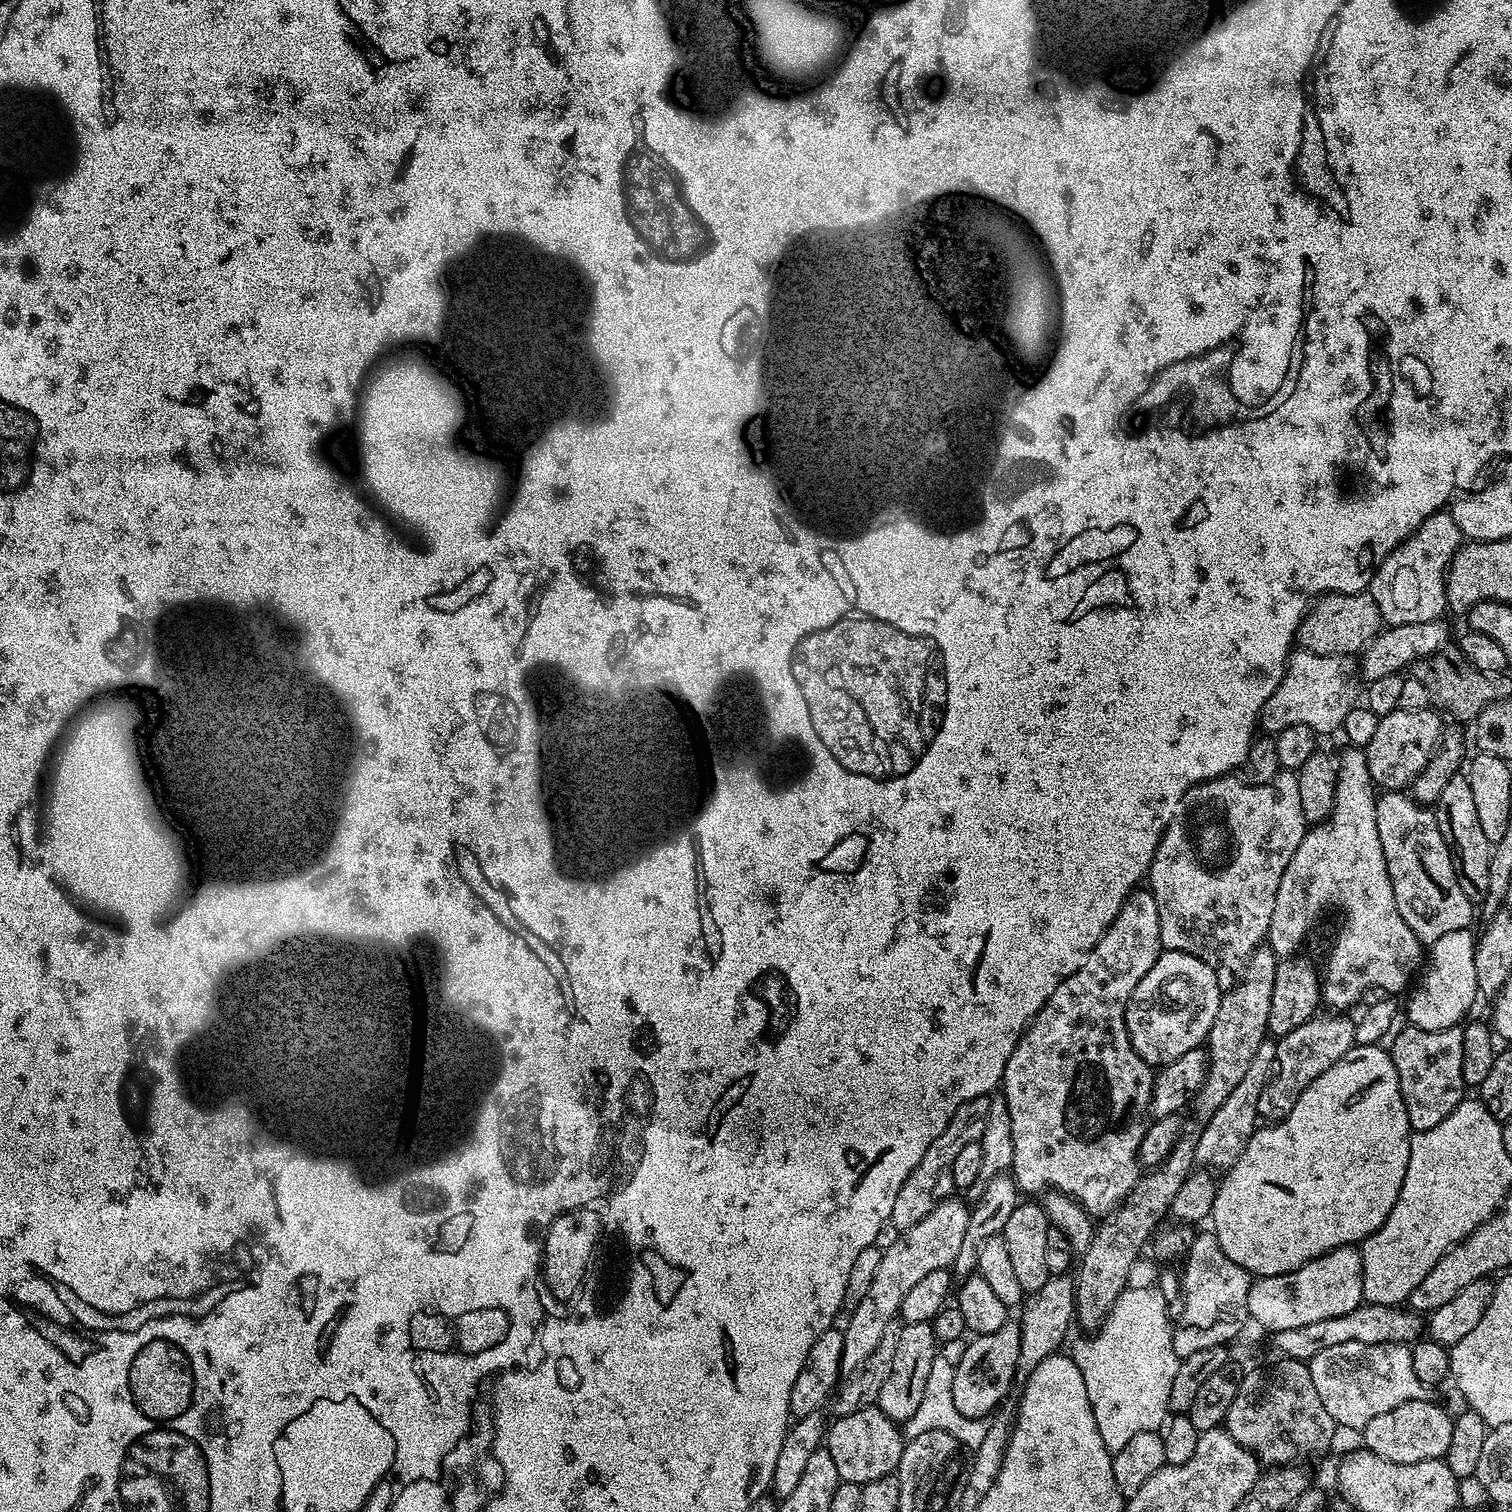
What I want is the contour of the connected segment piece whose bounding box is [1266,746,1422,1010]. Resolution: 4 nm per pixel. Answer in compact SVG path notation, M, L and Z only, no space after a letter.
M1345 747L1345 752L1338 756L1336 769L1336 797L1334 810L1327 820L1309 827L1305 831L1302 842L1298 842L1298 850L1290 858L1290 866L1282 874L1282 882L1278 882L1278 894L1274 894L1274 914L1270 918L1267 947L1280 958L1292 958L1304 944L1308 931L1316 924L1316 919L1327 908L1337 908L1344 912L1344 921L1336 932L1336 941L1328 952L1328 969L1322 972L1322 1000L1332 1010L1344 1010L1360 1000L1363 992L1371 988L1381 988L1381 993L1396 994L1412 980L1412 975L1422 968L1422 941L1406 926L1402 914L1398 914L1398 906L1394 902L1394 886L1390 882L1390 874L1384 857L1382 838L1378 838L1378 818L1376 817L1376 798L1378 789L1372 783L1370 770L1366 766L1366 758L1359 747Z

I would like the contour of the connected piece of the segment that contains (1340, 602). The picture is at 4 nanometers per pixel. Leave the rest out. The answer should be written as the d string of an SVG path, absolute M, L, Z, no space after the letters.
M1371 591L1354 594L1330 592L1319 597L1304 615L1298 633L1298 644L1303 651L1319 656L1349 658L1348 656L1355 657L1363 652L1381 631L1382 617Z

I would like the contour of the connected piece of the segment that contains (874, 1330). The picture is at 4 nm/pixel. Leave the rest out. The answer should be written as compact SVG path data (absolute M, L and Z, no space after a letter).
M949 1198L934 1206L934 1210L930 1210L930 1214L922 1218L922 1222L897 1235L887 1245L889 1248L883 1249L882 1262L878 1262L878 1270L874 1274L874 1282L870 1282L870 1290L866 1290L866 1298L862 1298L862 1302L851 1309L850 1326L844 1332L842 1342L841 1373L856 1372L864 1365L866 1358L870 1358L882 1334L893 1327L892 1319L895 1321L899 1317L902 1298L906 1298L906 1293L920 1279L926 1278L926 1274L933 1270L953 1267L971 1216L969 1205L963 1199L956 1199Z

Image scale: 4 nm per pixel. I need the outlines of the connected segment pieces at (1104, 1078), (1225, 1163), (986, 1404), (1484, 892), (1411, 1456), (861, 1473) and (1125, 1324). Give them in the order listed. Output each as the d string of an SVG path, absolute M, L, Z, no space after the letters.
M1137 890L1131 892L1126 898L1122 910L1118 910L1118 918L1114 918L1114 922L1110 922L1110 926L1104 931L1102 938L1094 946L1094 950L1090 950L1086 962L1081 968L1074 970L1074 974L1070 974L1070 978L1063 980L1058 986L1058 990L1054 990L1054 994L1050 994L1050 998L1042 1006L1040 1013L1024 1029L1018 1046L1014 1046L1014 1054L1010 1054L1010 1062L1006 1062L1006 1070L1002 1081L1002 1095L1005 1098L1006 1106L1009 1107L1013 1130L1014 1156L1010 1172L1015 1179L1016 1187L1021 1193L1040 1192L1039 1194L1044 1194L1049 1190L1065 1192L1066 1195L1079 1202L1088 1211L1089 1216L1103 1218L1111 1216L1123 1204L1124 1199L1129 1196L1140 1180L1142 1165L1138 1157L1146 1127L1144 1115L1146 1117L1149 1115L1152 1103L1154 1068L1153 1065L1146 1063L1139 1056L1130 1042L1126 1030L1126 1006L1128 1005L1128 999L1134 994L1134 986L1138 986L1138 982L1142 982L1142 978L1146 978L1150 966L1154 966L1154 962L1158 962L1161 951L1158 902L1154 902L1151 891Z
M1266 1038L1258 1046L1258 1054L1254 1054L1254 1062L1250 1062L1246 1074L1242 1074L1242 1082L1230 1090L1230 1098L1222 1102L1214 1110L1212 1116L1203 1121L1204 1129L1196 1136L1196 1164L1205 1169L1220 1168L1227 1170L1232 1163L1246 1150L1248 1140L1258 1127L1256 1115L1260 1112L1264 1100L1264 1087L1273 1075L1273 1067L1276 1062L1276 1045L1271 1039Z
M1006 1323L1002 1330L975 1337L971 1342L973 1344L961 1354L960 1360L955 1361L953 1398L958 1413L966 1418L978 1419L995 1413L996 1409L1005 1403L1007 1396L1004 1395L1014 1388L1016 1363L1020 1353L1019 1323Z
M1457 774L1446 782L1442 794L1438 794L1434 805L1438 830L1442 830L1442 838L1446 838L1446 846L1454 862L1454 874L1458 874L1458 886L1466 890L1473 902L1483 901L1488 895L1490 886L1490 858L1493 845L1488 843L1482 825L1478 823L1478 813L1474 811L1474 797L1470 790L1467 775Z
M1431 1398L1402 1402L1402 1406L1394 1406L1394 1410L1372 1419L1363 1428L1363 1447L1378 1454L1378 1458L1386 1458L1386 1462L1395 1464L1438 1460L1447 1457L1452 1422L1453 1417L1448 1416L1447 1410L1439 1408Z
M875 1406L854 1410L854 1414L837 1416L827 1425L826 1447L841 1481L846 1484L866 1485L880 1476L893 1475L902 1458L906 1443L901 1425L895 1424Z
M1155 1286L1148 1289L1125 1288L1114 1302L1106 1319L1091 1333L1085 1344L1074 1351L1078 1370L1086 1382L1086 1394L1090 1394L1090 1406L1094 1410L1094 1422L1098 1422L1098 1434L1106 1442L1108 1451L1115 1454L1134 1438L1134 1434L1160 1432L1169 1419L1170 1386L1177 1373L1181 1357L1174 1354L1172 1341L1173 1321L1168 1319L1166 1301Z

